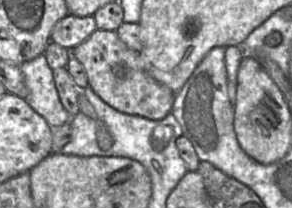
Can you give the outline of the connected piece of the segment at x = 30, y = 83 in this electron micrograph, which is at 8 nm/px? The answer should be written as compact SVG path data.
M45 56L19 65L23 74L28 95L25 101L41 115L51 127L58 127L70 122L72 116L63 107L53 79L53 70L47 64Z

